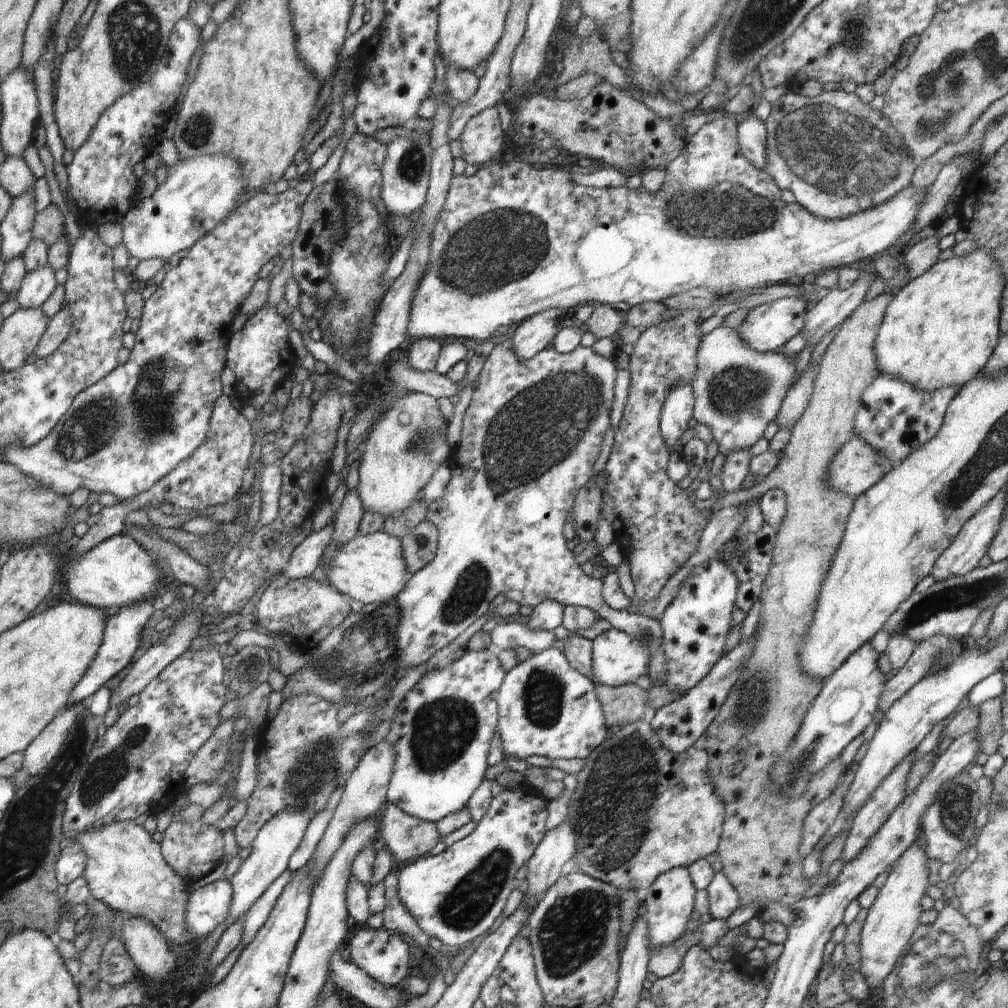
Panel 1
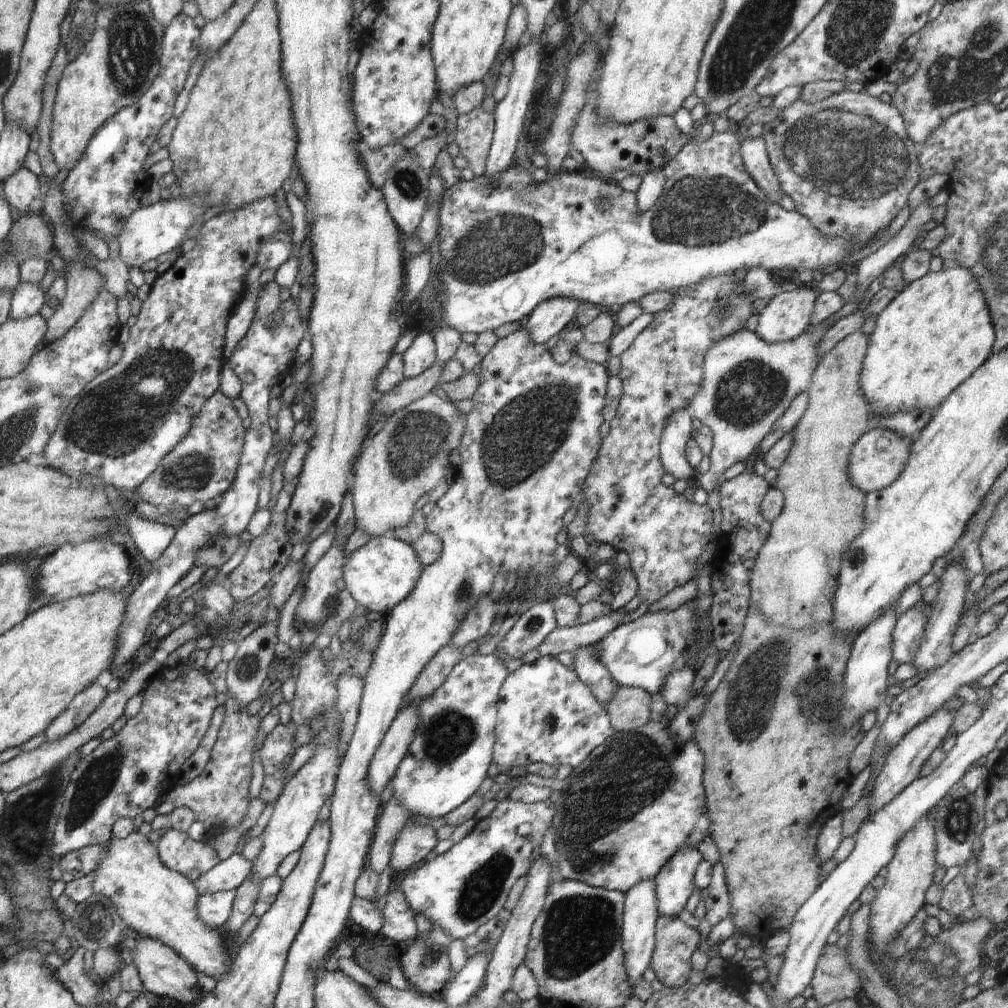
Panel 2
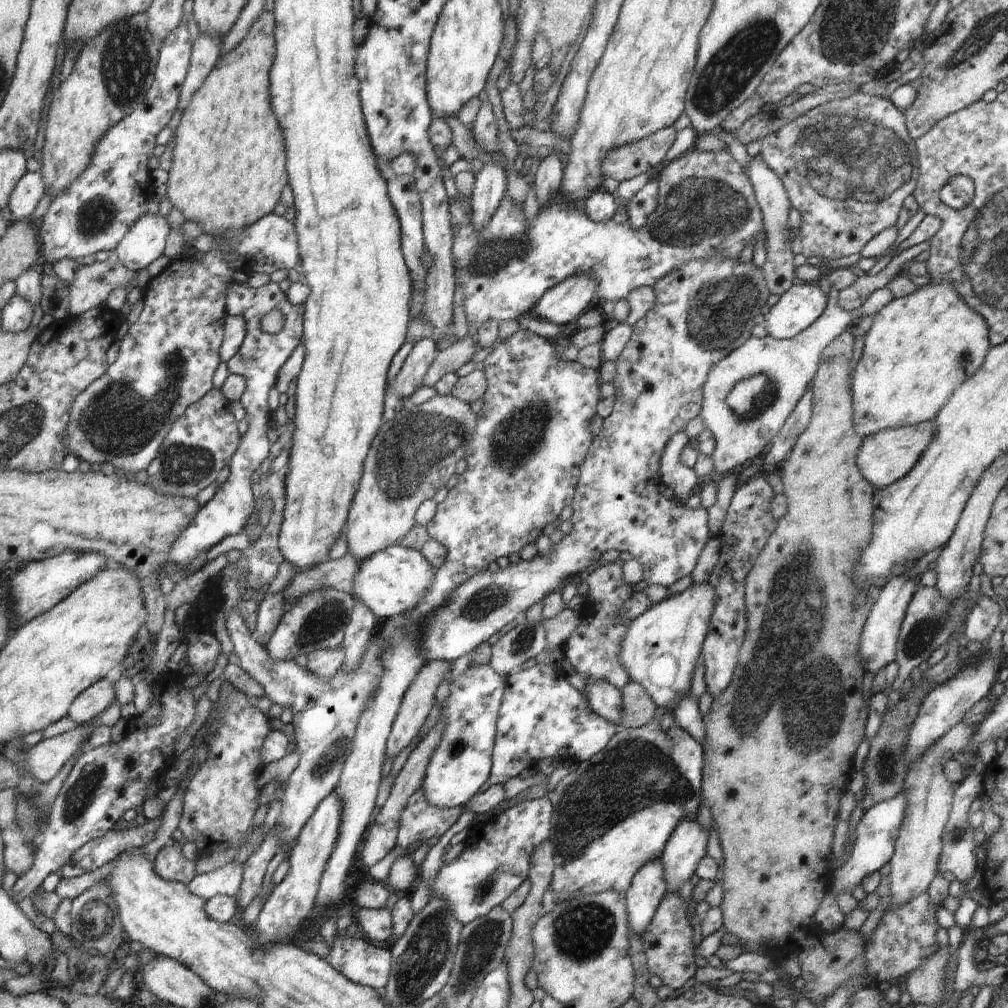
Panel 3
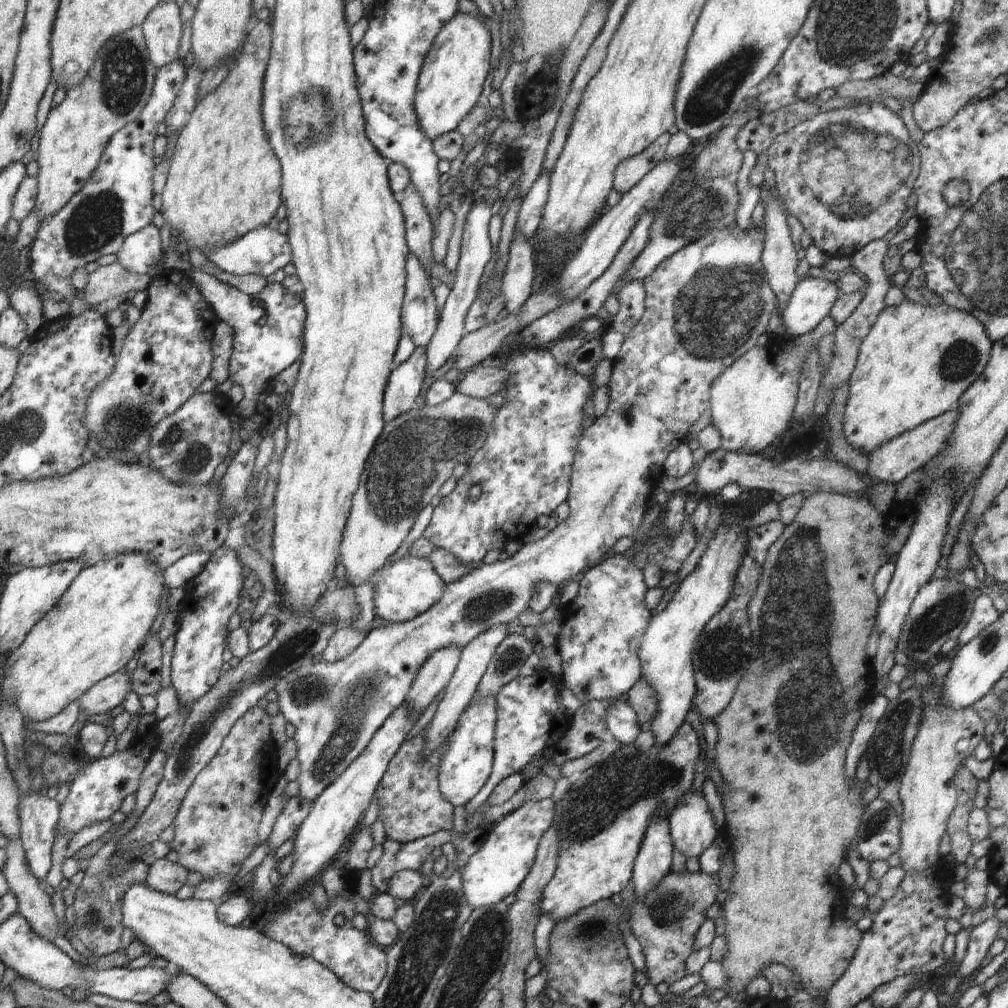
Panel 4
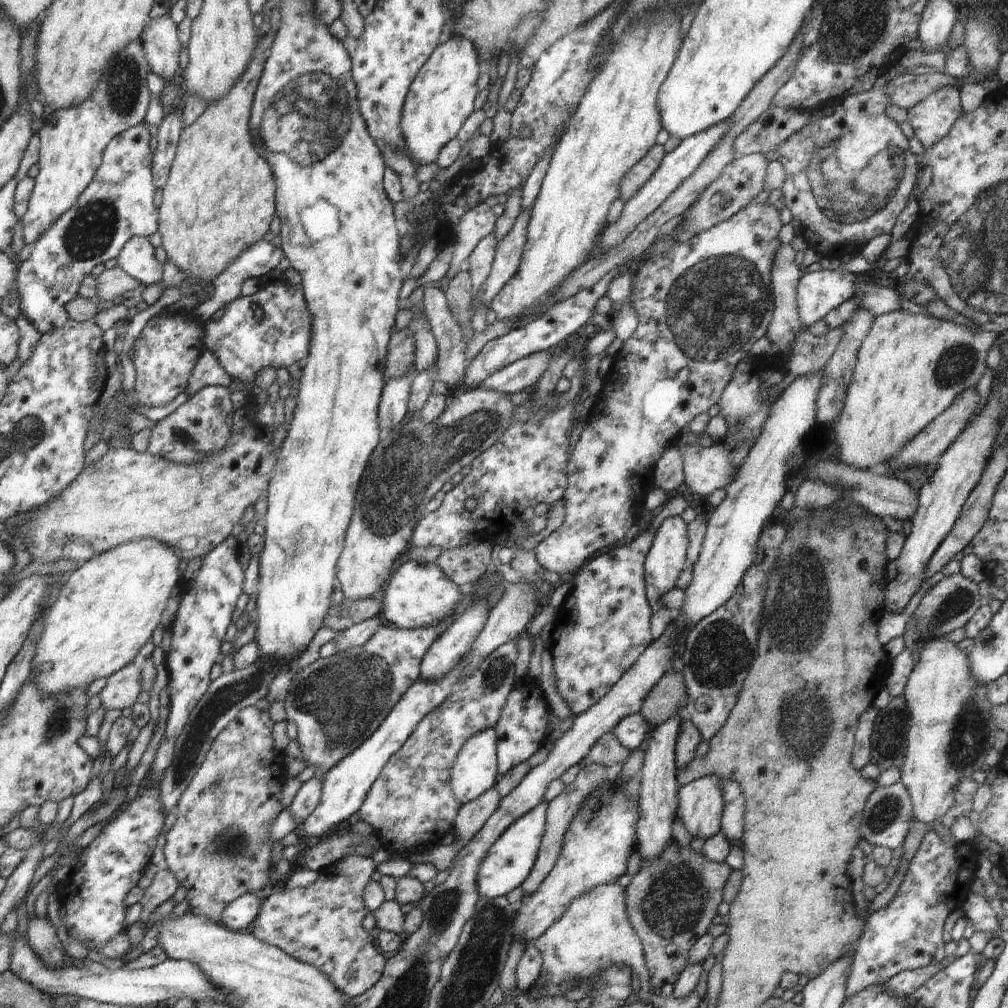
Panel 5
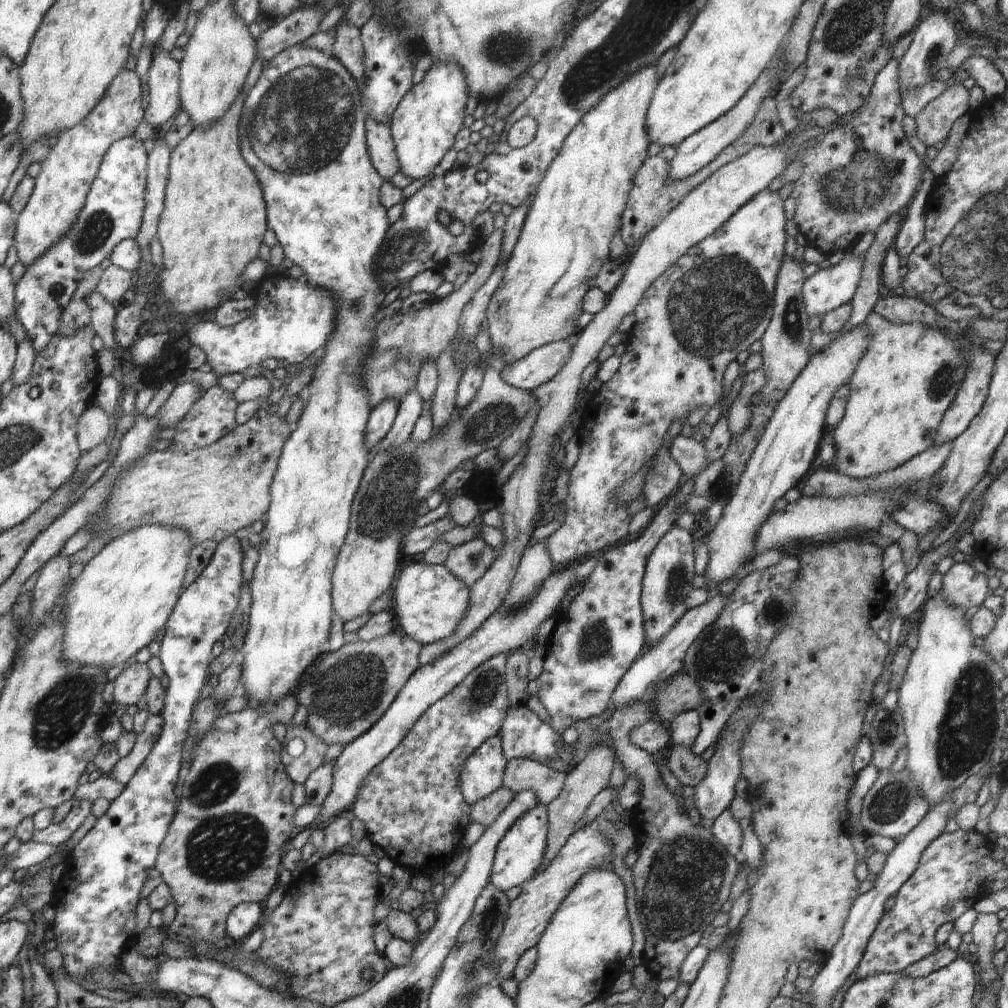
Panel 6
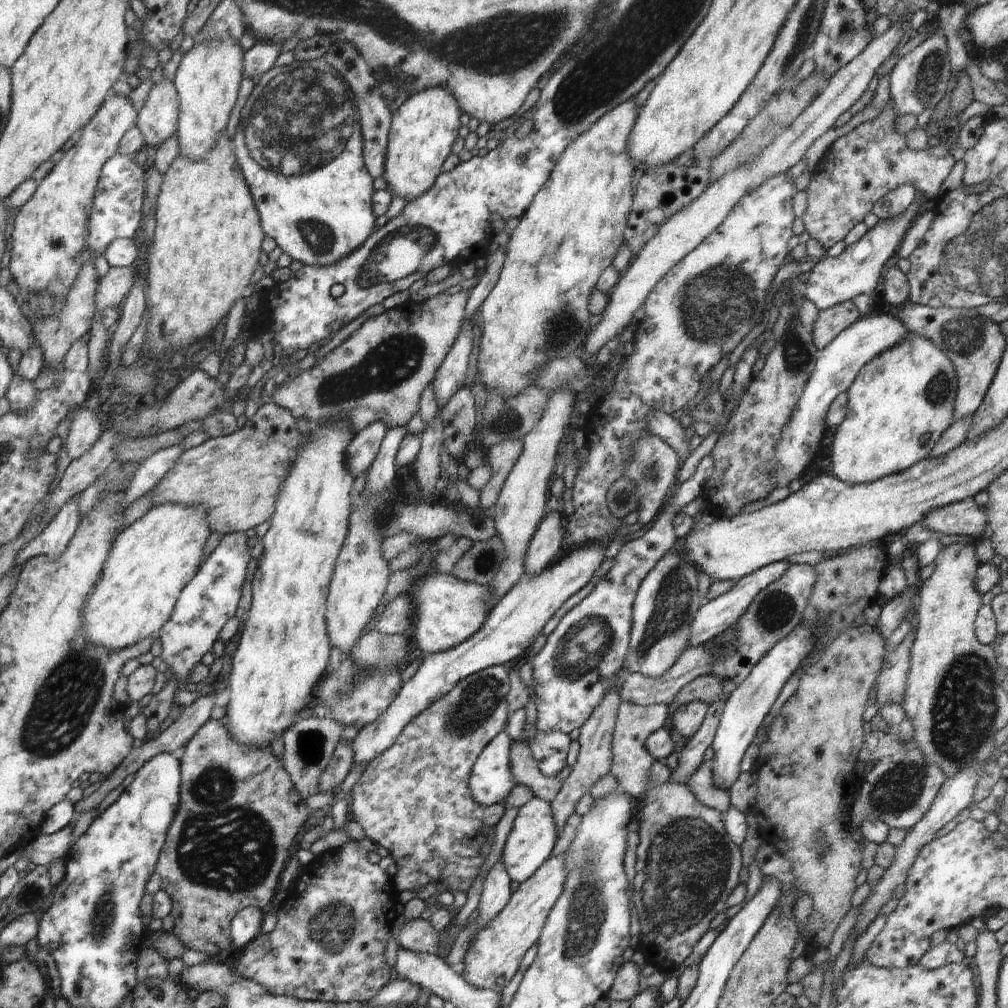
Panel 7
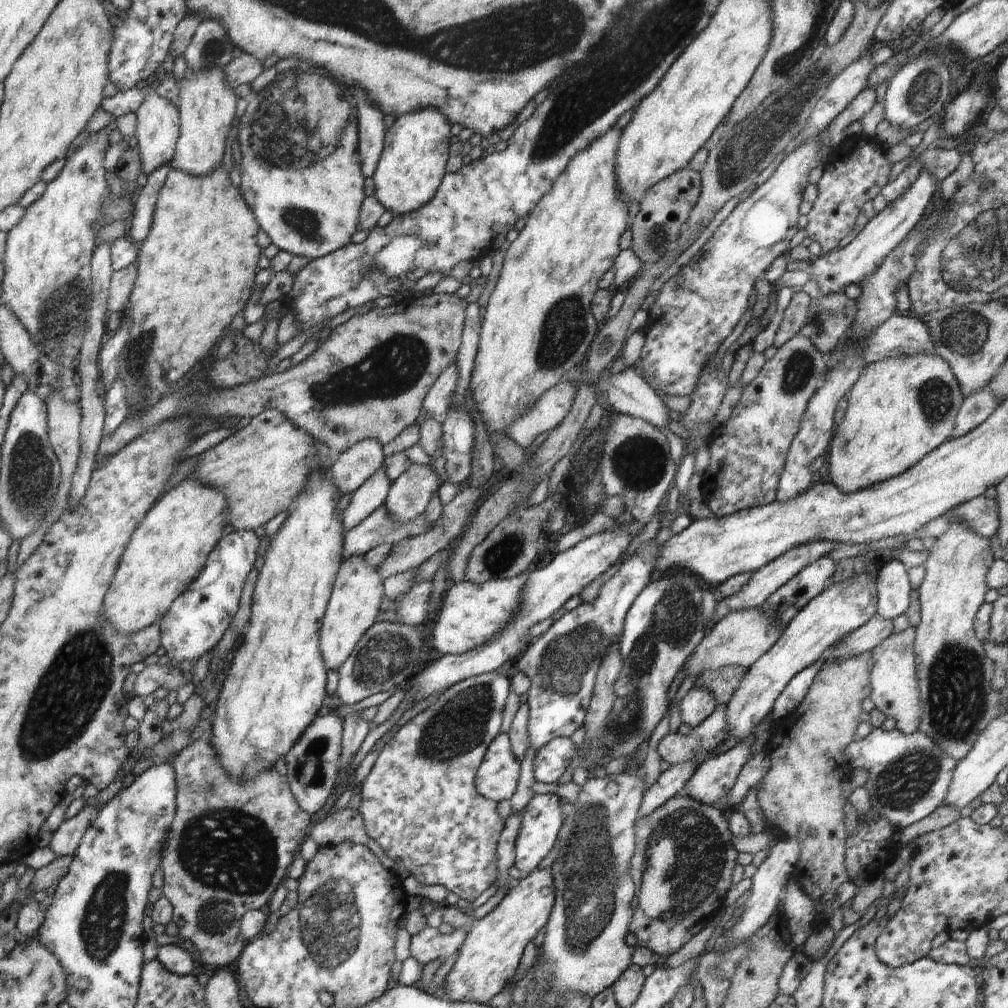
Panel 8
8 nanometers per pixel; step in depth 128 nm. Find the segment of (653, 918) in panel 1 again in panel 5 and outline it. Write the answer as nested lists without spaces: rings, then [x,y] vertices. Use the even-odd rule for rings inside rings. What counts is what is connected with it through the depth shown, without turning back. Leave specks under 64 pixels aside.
[[[710,774],[679,787],[677,816],[690,836],[708,840],[721,830],[722,780],[718,774]]]

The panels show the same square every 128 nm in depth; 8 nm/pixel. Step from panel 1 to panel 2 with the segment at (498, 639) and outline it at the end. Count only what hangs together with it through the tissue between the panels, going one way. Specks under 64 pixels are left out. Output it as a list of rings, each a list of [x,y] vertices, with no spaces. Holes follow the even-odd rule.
[[[613,610],[602,619],[576,627],[557,627],[536,649],[541,657],[558,657],[561,652],[576,651],[579,647],[598,645],[612,630],[623,625],[620,620],[627,611]]]

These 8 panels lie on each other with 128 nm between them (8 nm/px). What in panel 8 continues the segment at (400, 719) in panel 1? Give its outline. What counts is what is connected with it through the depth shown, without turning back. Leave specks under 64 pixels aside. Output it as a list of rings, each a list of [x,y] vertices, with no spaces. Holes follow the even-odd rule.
[[[500,733],[488,746],[488,750],[476,771],[476,790],[480,796],[502,802],[510,800],[516,792],[521,761],[512,754],[507,733]]]

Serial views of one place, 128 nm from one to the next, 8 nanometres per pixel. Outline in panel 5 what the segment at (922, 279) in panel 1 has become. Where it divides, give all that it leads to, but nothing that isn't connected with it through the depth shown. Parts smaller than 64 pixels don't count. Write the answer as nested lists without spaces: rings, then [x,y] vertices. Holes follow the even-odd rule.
[[[904,309],[877,316],[870,328],[870,332],[868,332],[868,336],[864,338],[860,350],[857,352],[854,374],[852,382],[850,382],[850,386],[848,386],[844,408],[838,420],[832,426],[836,434],[835,442],[839,460],[844,462],[844,464],[848,464],[848,466],[852,466],[852,468],[856,468],[856,470],[879,470],[885,462],[896,458],[896,454],[900,454],[902,448],[904,448],[914,436],[920,434],[930,422],[939,414],[942,414],[942,412],[956,400],[956,396],[960,396],[960,394],[968,390],[968,388],[976,386],[978,380],[982,378],[984,370],[986,370],[986,356],[988,356],[988,351],[999,337],[1000,334],[994,334],[994,332],[990,331],[974,332],[974,330],[972,330],[972,332],[970,332],[970,330],[966,330],[956,323],[937,319],[933,315],[910,314]]]

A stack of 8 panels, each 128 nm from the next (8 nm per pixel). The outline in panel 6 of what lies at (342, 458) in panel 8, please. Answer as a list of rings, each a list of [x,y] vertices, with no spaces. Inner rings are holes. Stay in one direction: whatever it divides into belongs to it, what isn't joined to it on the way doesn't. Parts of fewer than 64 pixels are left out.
[[[385,399],[371,410],[368,420],[365,445],[370,450],[379,440],[384,439],[394,425],[399,410],[399,402],[393,399]]]

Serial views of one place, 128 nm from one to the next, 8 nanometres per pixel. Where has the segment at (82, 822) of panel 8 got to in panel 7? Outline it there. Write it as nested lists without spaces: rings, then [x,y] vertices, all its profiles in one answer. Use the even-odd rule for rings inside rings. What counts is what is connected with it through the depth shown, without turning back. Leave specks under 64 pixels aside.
[[[68,824],[62,830],[58,830],[51,835],[38,835],[33,838],[23,848],[26,852],[26,858],[34,866],[46,866],[53,861],[66,858],[67,853],[72,848],[72,830],[74,824]]]

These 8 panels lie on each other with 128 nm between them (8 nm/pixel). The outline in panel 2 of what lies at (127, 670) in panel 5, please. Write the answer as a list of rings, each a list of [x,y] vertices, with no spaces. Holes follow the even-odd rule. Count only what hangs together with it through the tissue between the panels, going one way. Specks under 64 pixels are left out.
[[[90,684],[77,696],[72,698],[72,702],[67,710],[64,710],[43,733],[45,742],[52,743],[71,734],[81,726],[88,716],[91,716],[95,709],[104,701],[107,696],[105,688],[100,684]]]

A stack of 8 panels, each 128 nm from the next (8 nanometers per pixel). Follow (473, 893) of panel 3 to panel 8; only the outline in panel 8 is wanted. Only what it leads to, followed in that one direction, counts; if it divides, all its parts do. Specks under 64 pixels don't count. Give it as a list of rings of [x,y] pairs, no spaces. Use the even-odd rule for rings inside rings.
[[[554,793],[534,794],[533,798],[523,808],[522,824],[520,824],[520,832],[518,832],[518,838],[516,838],[516,860],[514,866],[524,876],[536,870],[540,866],[540,862],[546,858],[548,852],[556,848],[558,844],[556,842],[558,833],[562,828],[563,822],[566,820],[566,815],[560,801],[561,798]]]

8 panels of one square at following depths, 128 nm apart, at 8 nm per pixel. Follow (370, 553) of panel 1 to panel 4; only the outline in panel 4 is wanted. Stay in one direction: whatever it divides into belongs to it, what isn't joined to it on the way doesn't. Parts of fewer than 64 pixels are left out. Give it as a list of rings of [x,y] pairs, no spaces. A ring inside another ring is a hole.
[[[410,554],[389,561],[370,581],[374,584],[375,613],[392,623],[406,622],[428,612],[442,598],[447,585],[428,559]]]

